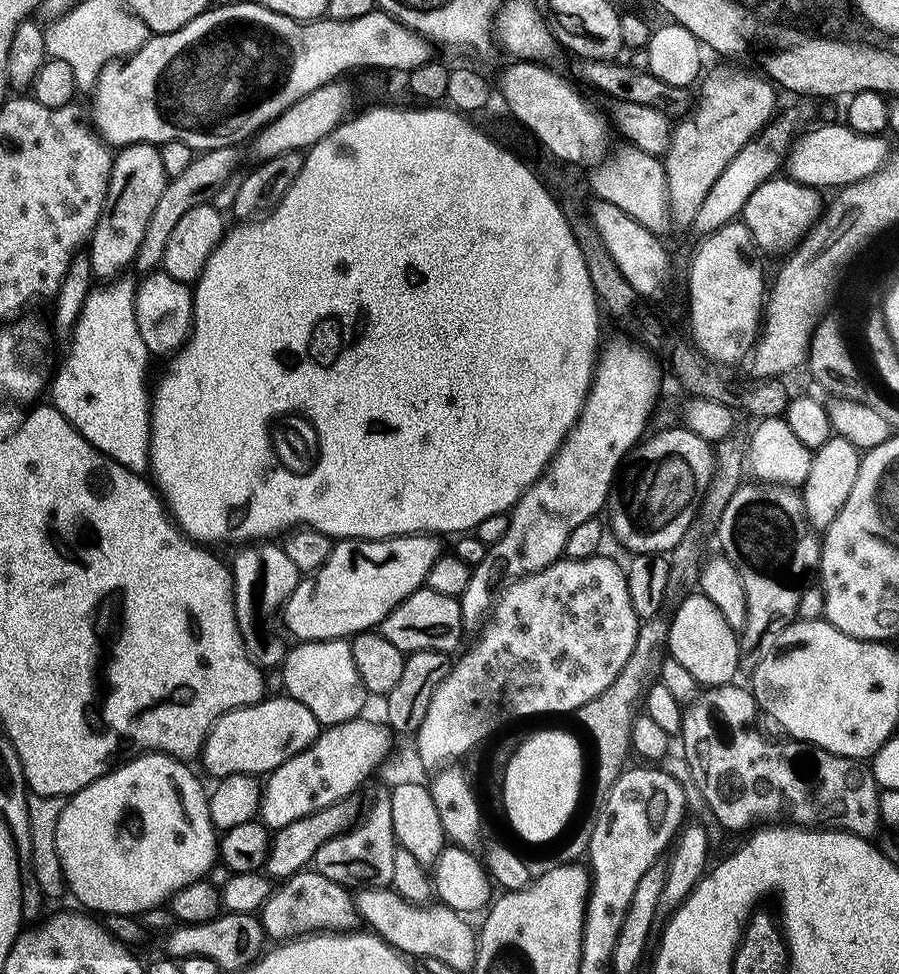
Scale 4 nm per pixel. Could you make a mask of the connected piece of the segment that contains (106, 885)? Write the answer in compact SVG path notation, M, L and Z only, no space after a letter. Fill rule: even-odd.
M145 752L133 755L125 759L123 763L107 772L102 778L90 782L82 790L78 790L73 796L67 797L64 809L58 818L56 827L56 845L58 846L58 858L62 862L64 882L67 891L77 900L81 909L92 914L104 916L118 914L135 917L140 912L148 912L156 908L160 903L171 901L172 895L186 886L190 886L195 880L203 880L209 875L212 863L218 860L218 832L212 827L210 810L208 809L208 792L200 785L200 780L188 769L185 761L176 759L175 756L165 756L163 752Z

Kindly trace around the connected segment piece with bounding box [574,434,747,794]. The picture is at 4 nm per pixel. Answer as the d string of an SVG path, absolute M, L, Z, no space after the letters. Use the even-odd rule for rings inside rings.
M743 435L727 436L714 446L713 452L715 454L714 474L711 475L710 483L702 496L693 521L668 554L665 593L657 613L653 618L641 623L636 632L634 650L631 651L630 658L626 660L626 665L619 672L618 678L610 682L610 686L605 692L598 694L598 698L590 698L590 702L586 702L574 713L575 719L580 719L588 727L588 732L596 743L596 788L600 794L609 792L629 763L628 756L630 757L632 752L632 721L638 715L638 705L643 701L644 695L659 681L674 614L677 613L682 602L697 591L700 570L703 568L706 554L704 546L708 538L710 540L715 535L727 503L743 483L746 474L747 439Z

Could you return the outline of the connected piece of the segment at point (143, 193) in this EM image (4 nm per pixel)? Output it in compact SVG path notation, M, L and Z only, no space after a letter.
M125 144L115 153L112 169L108 175L108 190L102 197L102 211L86 248L86 253L92 263L92 275L97 281L114 281L117 277L124 276L133 267L151 215L154 213L155 206L158 205L162 192L166 190L169 179L165 167L162 166L160 149L155 144Z

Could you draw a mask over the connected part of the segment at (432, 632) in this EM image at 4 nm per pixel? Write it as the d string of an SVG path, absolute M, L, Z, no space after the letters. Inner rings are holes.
M423 586L414 590L401 604L394 606L378 625L378 630L404 653L410 652L447 652L454 650L460 644L460 639L466 635L460 601L450 594L438 594L438 590L430 590Z

